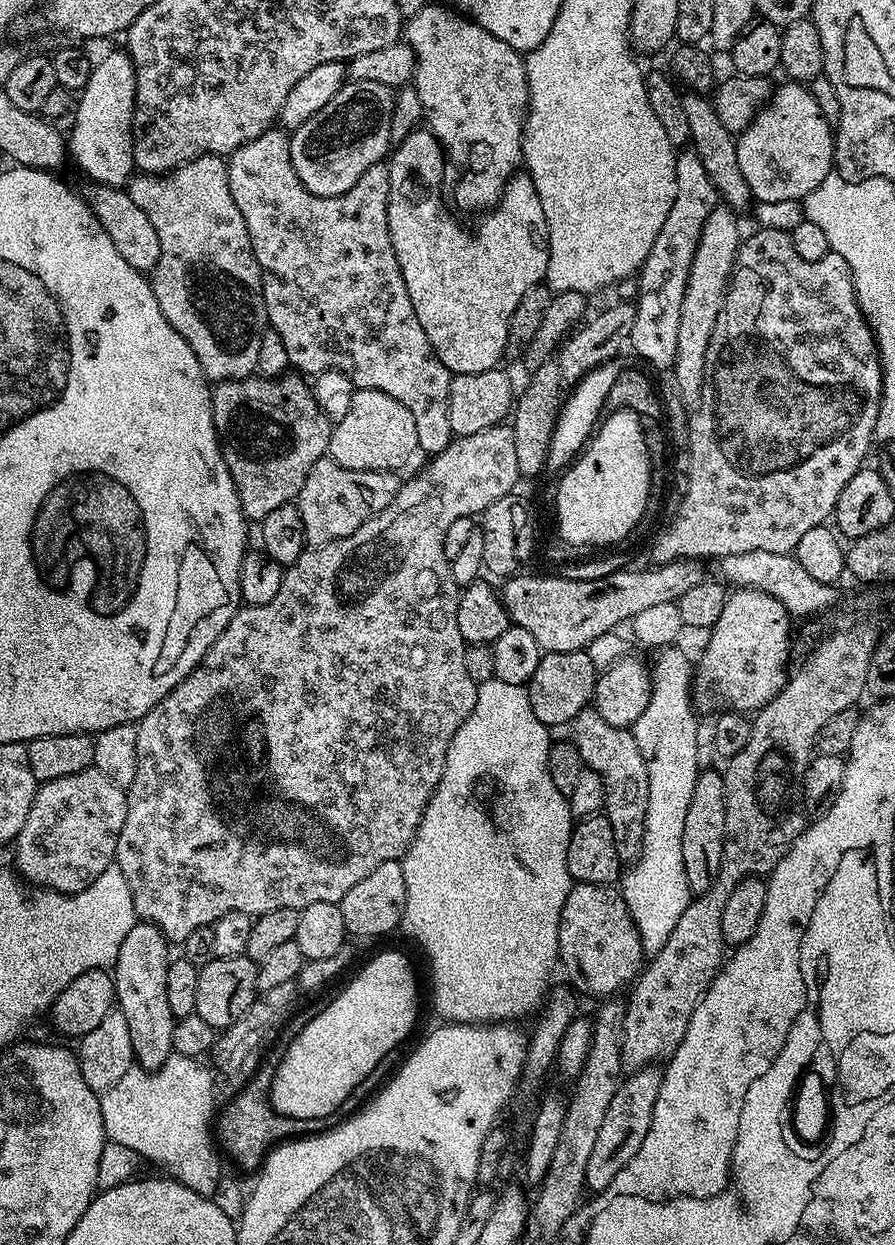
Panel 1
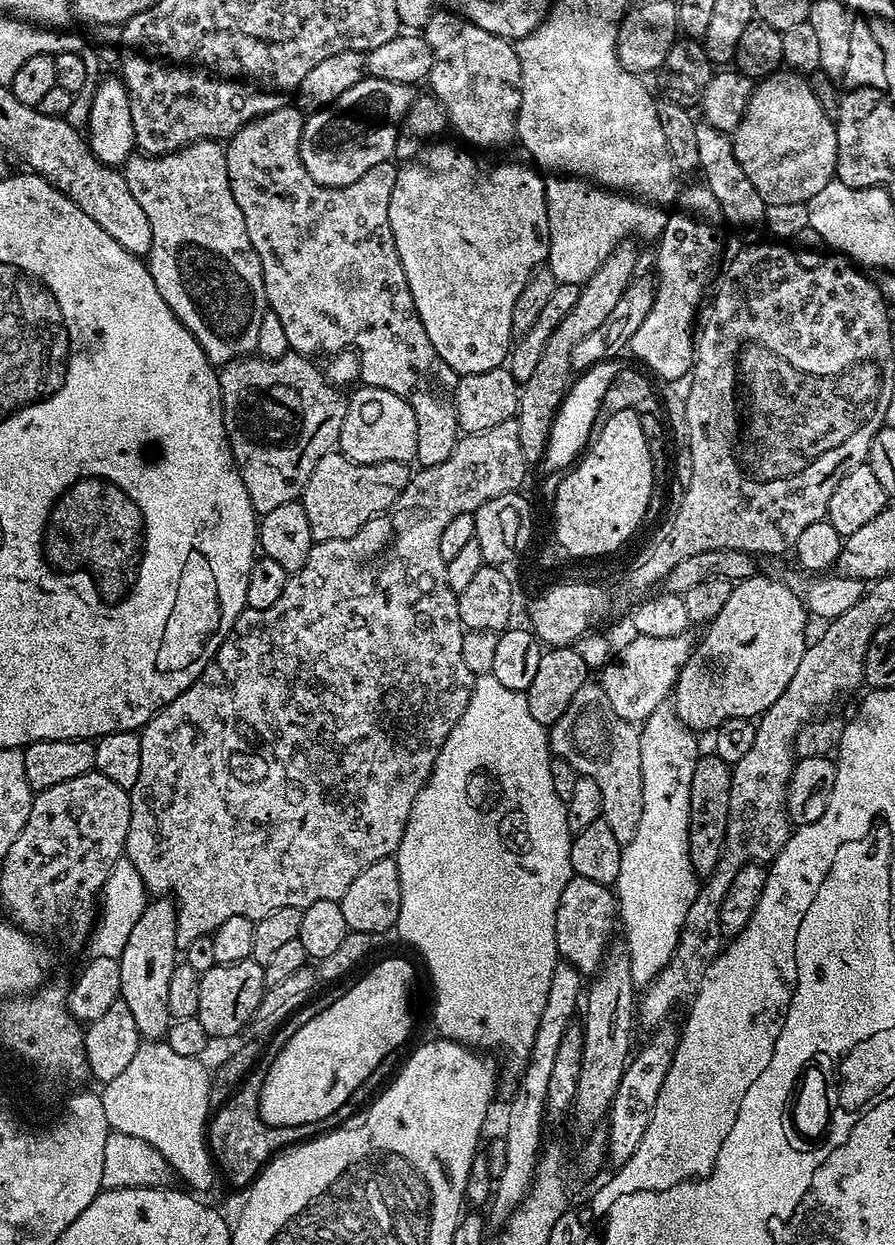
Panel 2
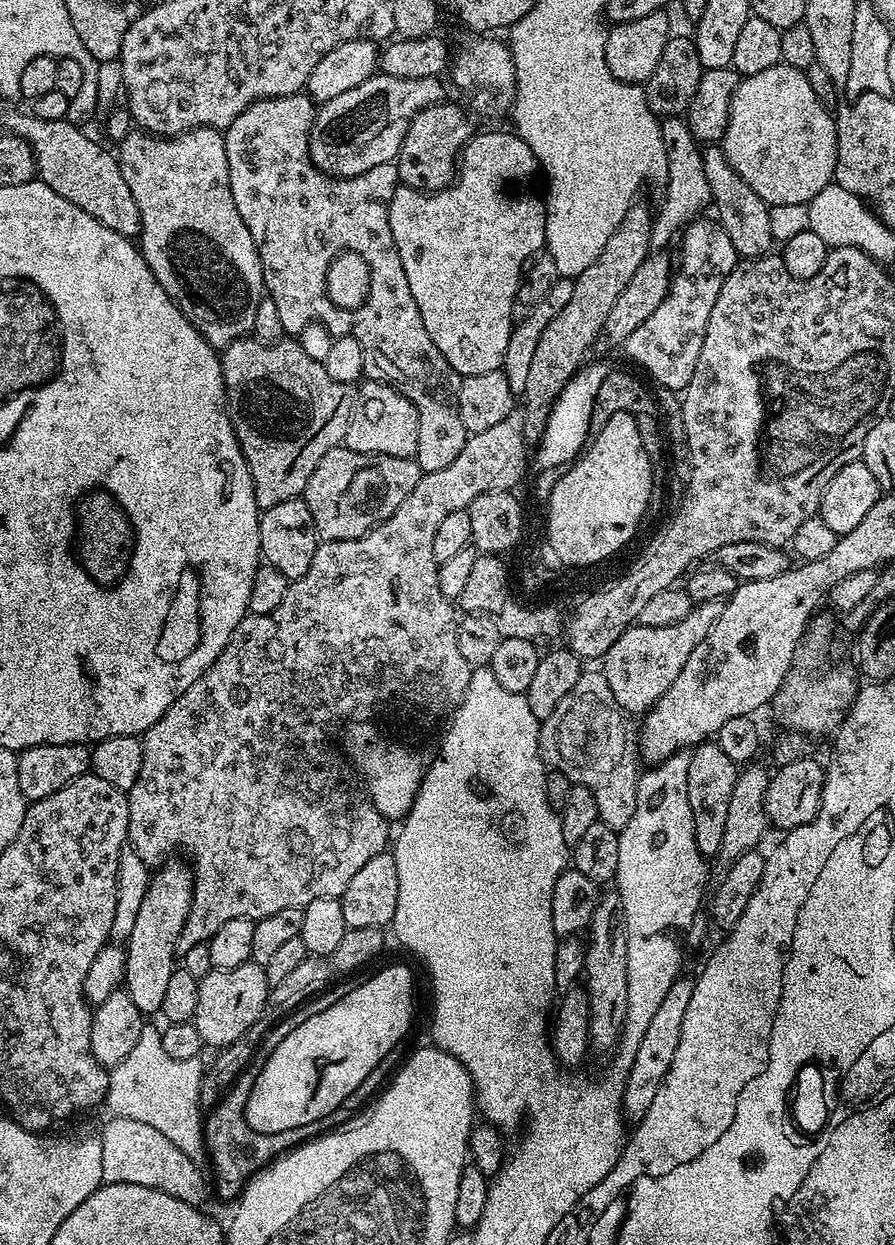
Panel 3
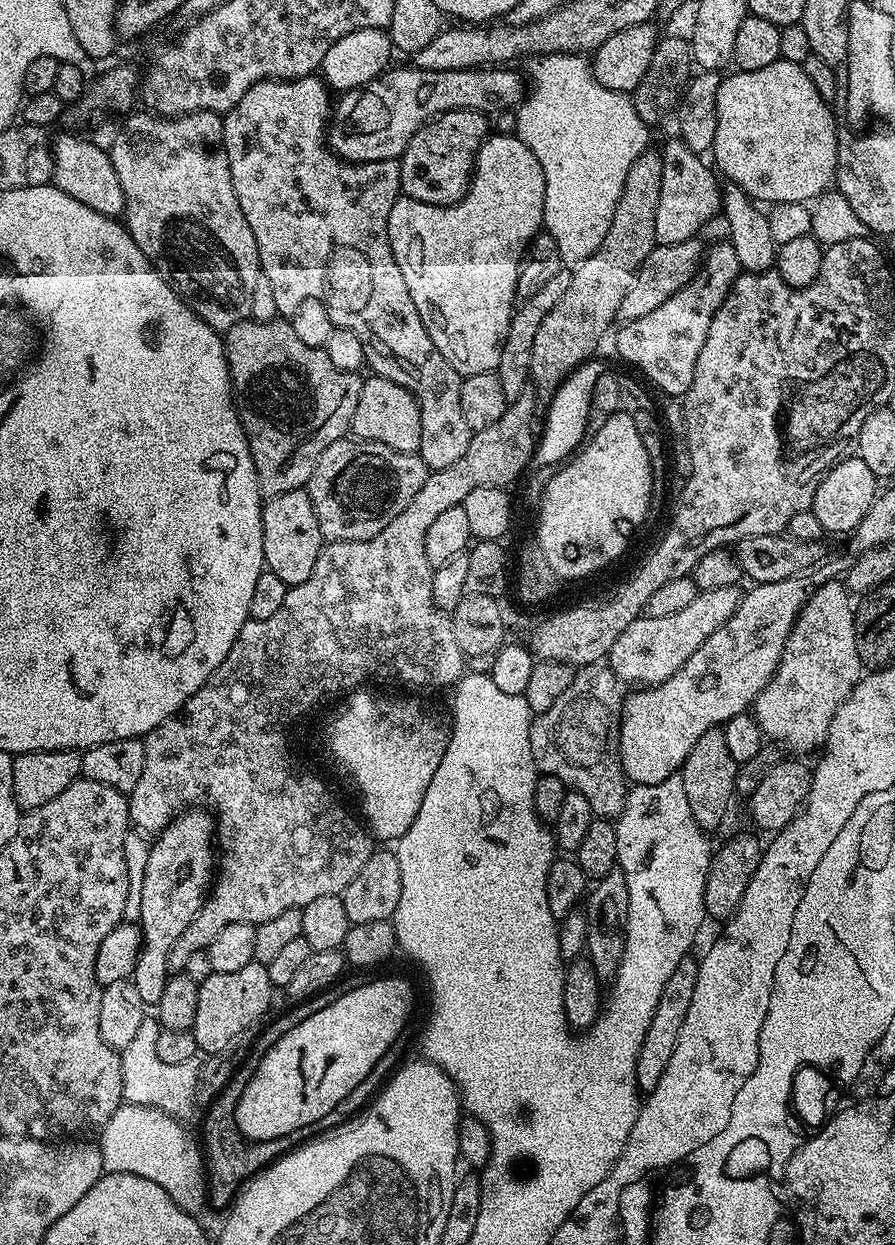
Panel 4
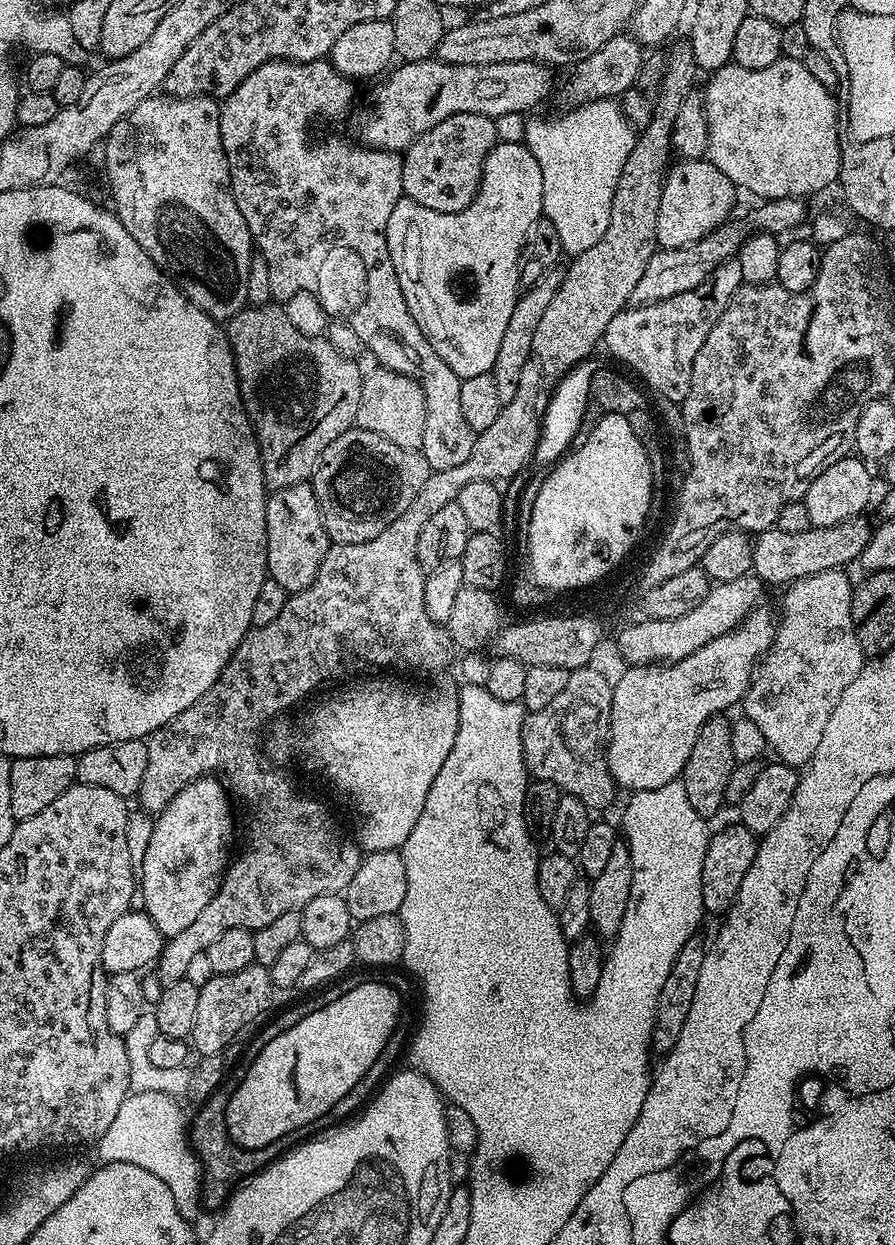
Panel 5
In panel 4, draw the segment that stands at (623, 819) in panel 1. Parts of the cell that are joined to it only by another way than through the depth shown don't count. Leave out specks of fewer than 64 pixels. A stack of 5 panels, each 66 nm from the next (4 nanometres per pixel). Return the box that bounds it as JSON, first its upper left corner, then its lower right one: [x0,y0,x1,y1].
[530,662,630,821]

